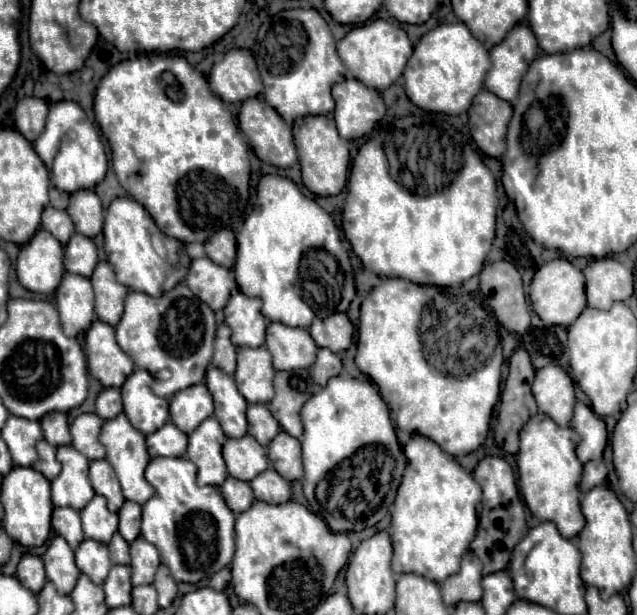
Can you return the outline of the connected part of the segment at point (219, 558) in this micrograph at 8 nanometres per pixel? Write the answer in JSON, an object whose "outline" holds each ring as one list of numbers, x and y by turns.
{"outline":[[153,458,145,470,145,478,157,492,143,504,141,536,157,546,161,562,167,564,171,576,175,576,177,582,195,584,225,568,235,552,235,538,233,538,235,514,227,508,227,504,223,504,223,496,219,496,219,490,211,486,197,486,195,464,191,464,187,458]]}

